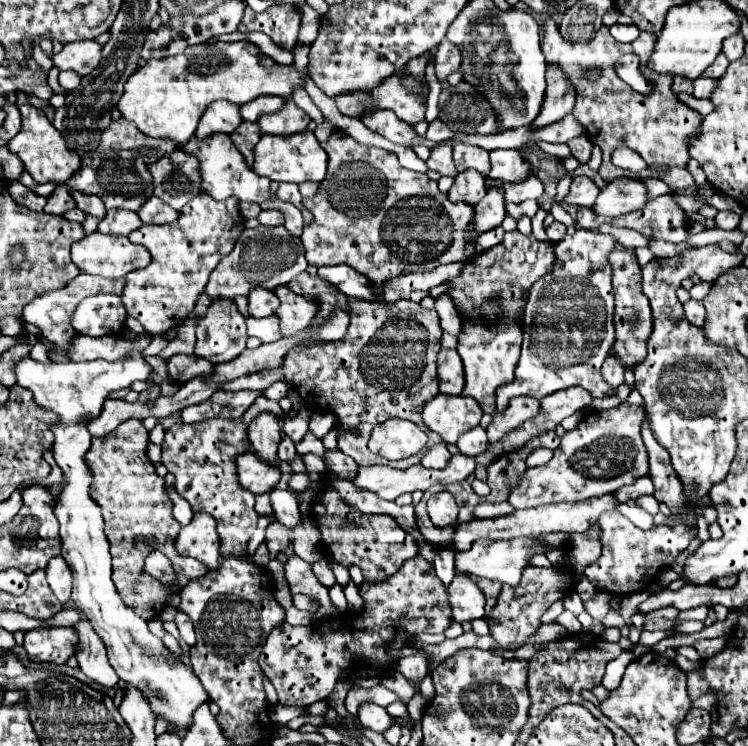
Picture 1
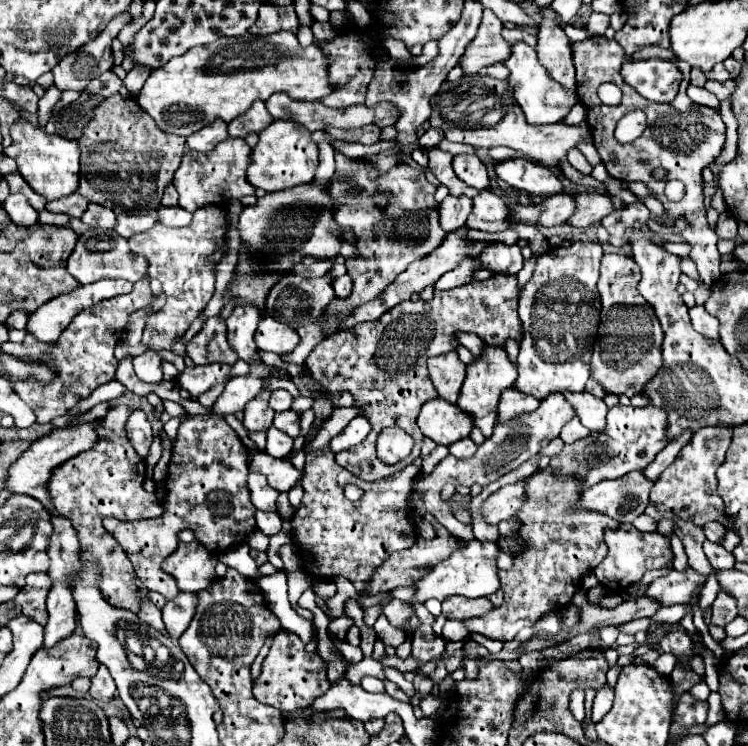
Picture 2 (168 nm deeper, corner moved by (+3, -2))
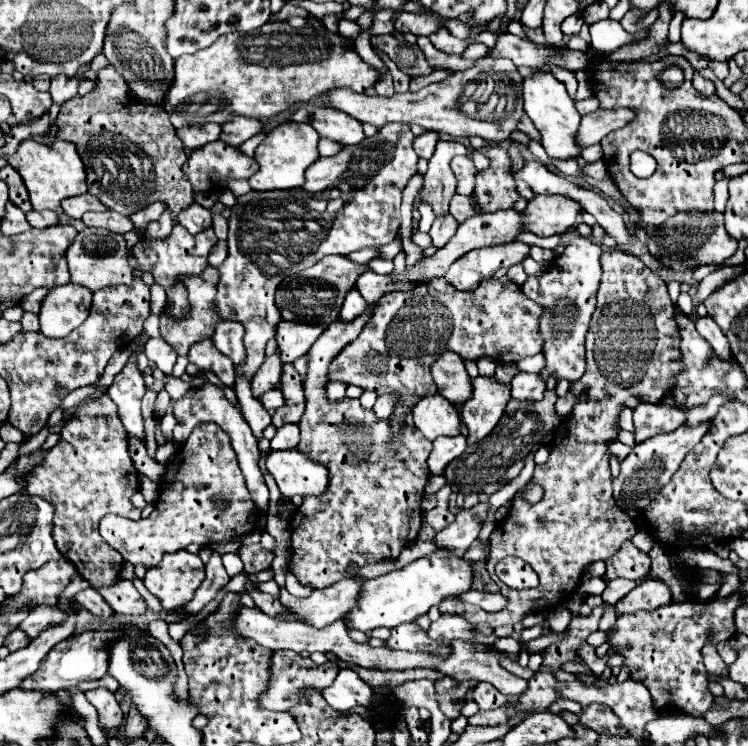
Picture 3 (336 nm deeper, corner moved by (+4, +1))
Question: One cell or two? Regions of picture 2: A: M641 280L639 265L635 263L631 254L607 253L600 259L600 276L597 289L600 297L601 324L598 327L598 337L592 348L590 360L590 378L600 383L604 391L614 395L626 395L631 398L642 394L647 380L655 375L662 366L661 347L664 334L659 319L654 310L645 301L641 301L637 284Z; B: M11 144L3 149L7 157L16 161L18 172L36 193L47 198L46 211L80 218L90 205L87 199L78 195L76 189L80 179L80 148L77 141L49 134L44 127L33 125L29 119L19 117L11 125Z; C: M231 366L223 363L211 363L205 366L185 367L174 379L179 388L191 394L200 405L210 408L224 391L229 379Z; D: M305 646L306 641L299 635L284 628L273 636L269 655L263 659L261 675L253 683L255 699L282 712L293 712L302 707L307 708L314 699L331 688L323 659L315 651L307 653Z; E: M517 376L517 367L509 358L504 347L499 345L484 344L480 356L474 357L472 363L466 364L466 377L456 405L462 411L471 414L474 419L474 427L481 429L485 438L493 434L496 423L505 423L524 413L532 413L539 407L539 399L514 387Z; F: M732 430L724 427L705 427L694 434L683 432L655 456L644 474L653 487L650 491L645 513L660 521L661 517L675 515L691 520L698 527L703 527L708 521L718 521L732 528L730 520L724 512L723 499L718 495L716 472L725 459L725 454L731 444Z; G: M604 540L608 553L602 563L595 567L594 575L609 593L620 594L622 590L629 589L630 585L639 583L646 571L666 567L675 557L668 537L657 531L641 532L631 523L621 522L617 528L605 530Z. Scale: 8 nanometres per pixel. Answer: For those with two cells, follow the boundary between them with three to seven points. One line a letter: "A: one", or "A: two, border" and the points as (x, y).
A: one
B: two, border (75, 192), (54, 198), (48, 202)
C: two, border (227, 381), (217, 382), (195, 399)
D: one
E: two, border (513, 386), (508, 386), (500, 395), (497, 404), (496, 422)
F: two, border (692, 434), (686, 445), (653, 484)
G: one

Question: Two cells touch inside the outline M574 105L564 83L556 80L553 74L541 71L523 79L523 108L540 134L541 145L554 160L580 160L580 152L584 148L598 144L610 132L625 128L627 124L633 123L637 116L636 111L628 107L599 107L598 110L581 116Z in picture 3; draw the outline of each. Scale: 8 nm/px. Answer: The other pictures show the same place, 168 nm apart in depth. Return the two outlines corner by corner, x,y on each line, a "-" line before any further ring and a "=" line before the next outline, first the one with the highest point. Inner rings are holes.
538,72
523,79
523,108
538,130
541,145
554,160
580,160
583,148
577,144
577,133
581,124
581,114
568,96
564,83
559,82
551,73
=
599,107
598,110
581,116
581,124
576,136
577,144
583,149
598,144
610,132
633,123
636,116
636,111
628,107
616,109

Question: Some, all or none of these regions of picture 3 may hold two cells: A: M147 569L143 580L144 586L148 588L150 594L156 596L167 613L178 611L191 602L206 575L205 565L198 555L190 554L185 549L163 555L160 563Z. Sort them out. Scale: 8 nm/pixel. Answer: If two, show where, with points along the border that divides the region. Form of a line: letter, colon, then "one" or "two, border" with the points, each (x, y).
A: one

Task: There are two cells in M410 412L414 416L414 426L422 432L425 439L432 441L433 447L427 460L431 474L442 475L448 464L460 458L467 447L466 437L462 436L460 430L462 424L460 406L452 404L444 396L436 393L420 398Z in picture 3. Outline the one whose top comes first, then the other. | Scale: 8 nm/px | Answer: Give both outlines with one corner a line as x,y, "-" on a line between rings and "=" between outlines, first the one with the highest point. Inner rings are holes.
424,396
411,408
414,426
425,439
433,441
438,437
454,437
461,434
461,409
441,396
=
464,435
454,437
440,436
432,441
432,450
427,460
432,475
442,475
448,464
462,456
466,450
467,440

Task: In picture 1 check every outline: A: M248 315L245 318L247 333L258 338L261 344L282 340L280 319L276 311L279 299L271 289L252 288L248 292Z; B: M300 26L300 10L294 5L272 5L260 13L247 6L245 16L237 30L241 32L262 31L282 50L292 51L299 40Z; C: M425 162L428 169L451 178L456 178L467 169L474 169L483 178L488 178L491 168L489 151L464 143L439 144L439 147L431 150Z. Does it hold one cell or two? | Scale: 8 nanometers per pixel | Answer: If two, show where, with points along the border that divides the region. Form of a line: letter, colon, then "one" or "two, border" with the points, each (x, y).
A: two, border (275, 314), (257, 319), (249, 317)
B: one
C: two, border (451, 144), (454, 167), (459, 172)

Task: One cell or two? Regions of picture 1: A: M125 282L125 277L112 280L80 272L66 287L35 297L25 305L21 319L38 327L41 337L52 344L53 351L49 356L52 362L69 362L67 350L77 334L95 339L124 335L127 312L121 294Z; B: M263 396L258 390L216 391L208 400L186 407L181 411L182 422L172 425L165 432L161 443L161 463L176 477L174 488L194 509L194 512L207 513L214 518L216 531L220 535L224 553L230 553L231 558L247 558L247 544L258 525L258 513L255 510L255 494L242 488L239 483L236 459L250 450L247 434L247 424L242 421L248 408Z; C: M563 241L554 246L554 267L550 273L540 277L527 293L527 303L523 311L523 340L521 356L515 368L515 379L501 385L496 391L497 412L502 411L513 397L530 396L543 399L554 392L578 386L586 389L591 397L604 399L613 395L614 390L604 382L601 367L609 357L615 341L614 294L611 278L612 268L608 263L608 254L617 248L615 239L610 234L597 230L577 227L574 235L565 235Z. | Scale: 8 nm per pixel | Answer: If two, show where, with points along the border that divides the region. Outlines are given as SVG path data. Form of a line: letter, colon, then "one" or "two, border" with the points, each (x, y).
A: two, border (120, 295), (102, 291), (83, 299), (75, 307), (70, 318), (70, 324), (77, 333)
B: two, border (241, 418), (215, 418), (189, 423), (182, 422)
C: one

